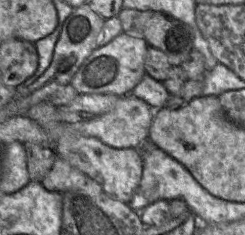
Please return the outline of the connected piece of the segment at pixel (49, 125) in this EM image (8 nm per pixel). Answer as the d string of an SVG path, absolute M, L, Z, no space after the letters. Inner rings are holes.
M49 101L40 102L26 112L25 116L37 122L49 135L50 147L52 147L58 157L66 160L70 165L79 169L90 178L96 180L103 188L103 192L109 196L128 204L134 192L139 186L143 171L142 154L135 148L114 148L99 140L96 137L83 136L76 131L69 131L66 124L58 119L58 108Z

